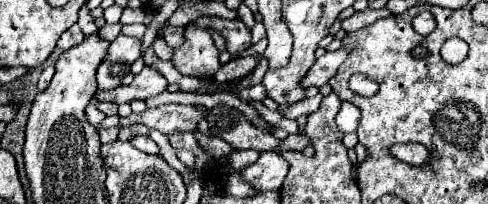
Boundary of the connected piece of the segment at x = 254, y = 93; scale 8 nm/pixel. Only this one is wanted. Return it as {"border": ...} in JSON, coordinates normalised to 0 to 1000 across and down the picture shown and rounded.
{"border":[[[527,412],[527,422],[510,431],[510,441],[498,441],[498,451],[490,451],[486,471],[490,471],[494,490],[502,490],[502,500],[514,500],[514,490],[543,490],[543,480],[547,480],[547,461],[543,461],[543,441],[539,441],[539,412]]]}

